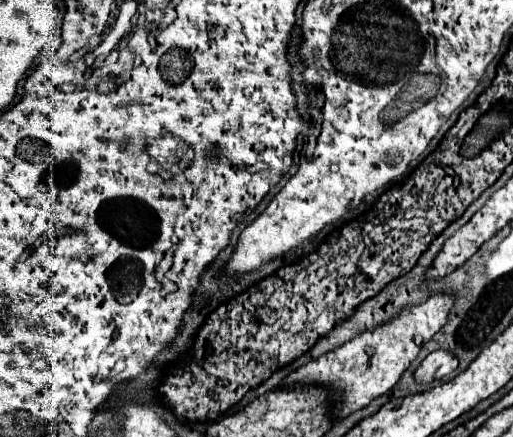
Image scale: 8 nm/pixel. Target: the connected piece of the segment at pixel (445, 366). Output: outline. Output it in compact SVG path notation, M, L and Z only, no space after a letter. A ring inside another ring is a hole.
M433 351L429 353L423 363L419 365L419 369L415 371L415 379L419 383L433 383L439 377L449 375L451 371L457 369L457 359L455 355L451 355L451 351Z

